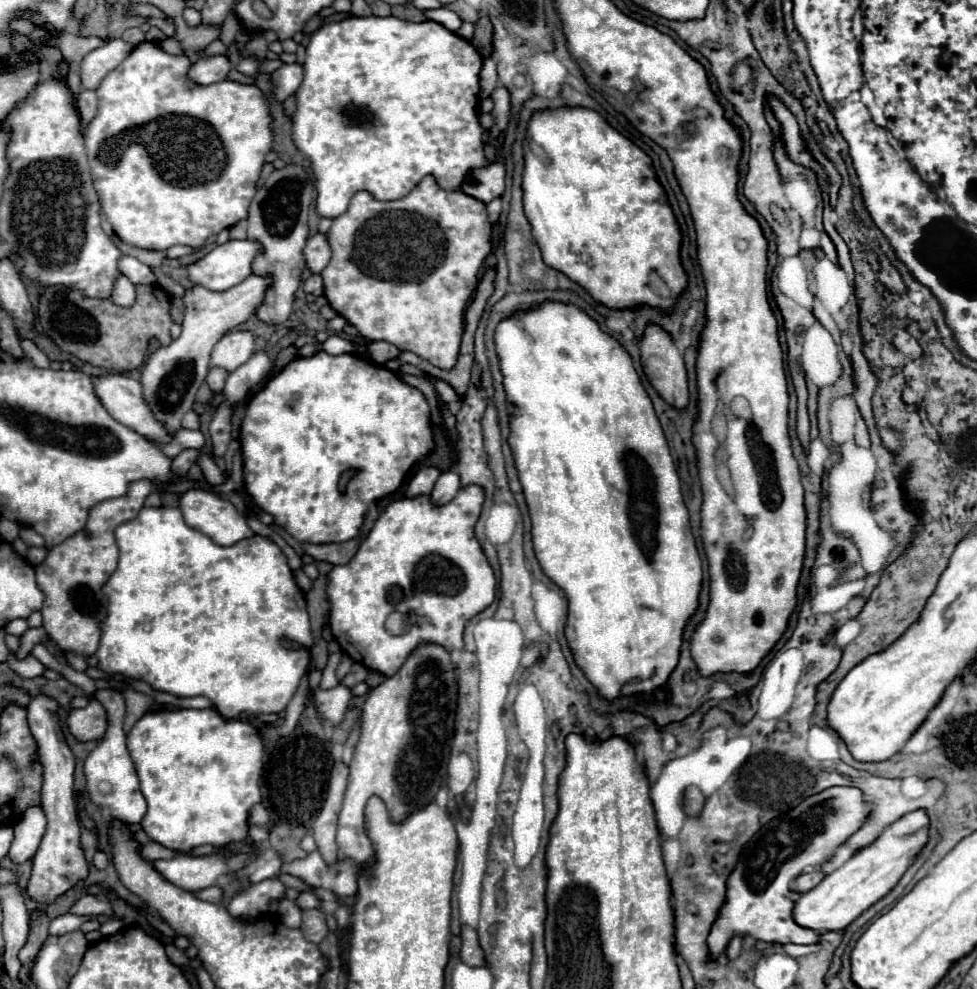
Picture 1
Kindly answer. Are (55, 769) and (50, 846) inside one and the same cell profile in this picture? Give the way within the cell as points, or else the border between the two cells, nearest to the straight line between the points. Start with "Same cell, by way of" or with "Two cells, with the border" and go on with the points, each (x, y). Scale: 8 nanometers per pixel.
Same cell, by way of (61, 805), (57, 823), (47, 844)

